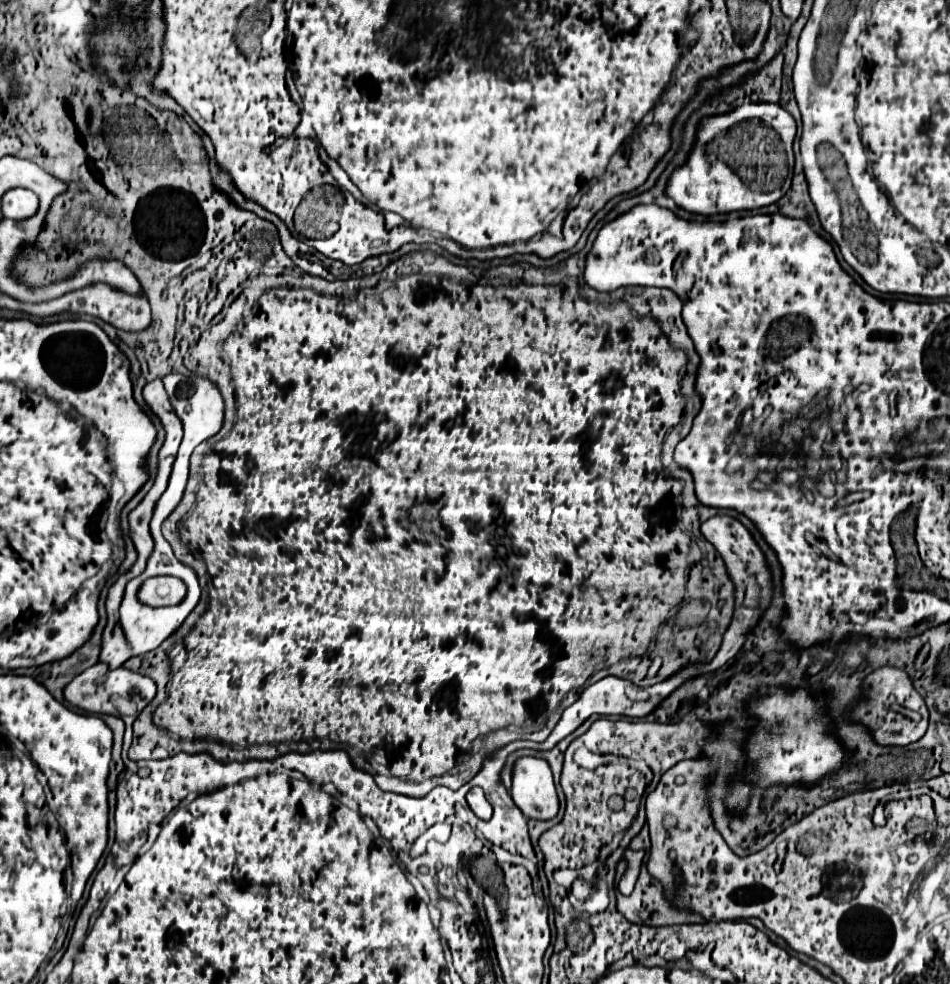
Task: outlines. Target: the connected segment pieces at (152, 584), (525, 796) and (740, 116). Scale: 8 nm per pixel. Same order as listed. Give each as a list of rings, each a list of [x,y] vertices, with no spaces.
[[[151,577],[139,589],[139,599],[149,607],[179,605],[185,599],[185,583],[177,577]]]
[[[521,757],[515,763],[511,795],[527,819],[547,821],[559,811],[553,775],[545,759]]]
[[[743,103],[733,113],[707,117],[699,127],[697,143],[689,161],[671,175],[667,195],[675,199],[675,203],[685,211],[699,215],[759,209],[777,203],[791,187],[791,175],[795,167],[793,155],[795,131],[797,131],[795,119],[781,105],[773,103]]]

